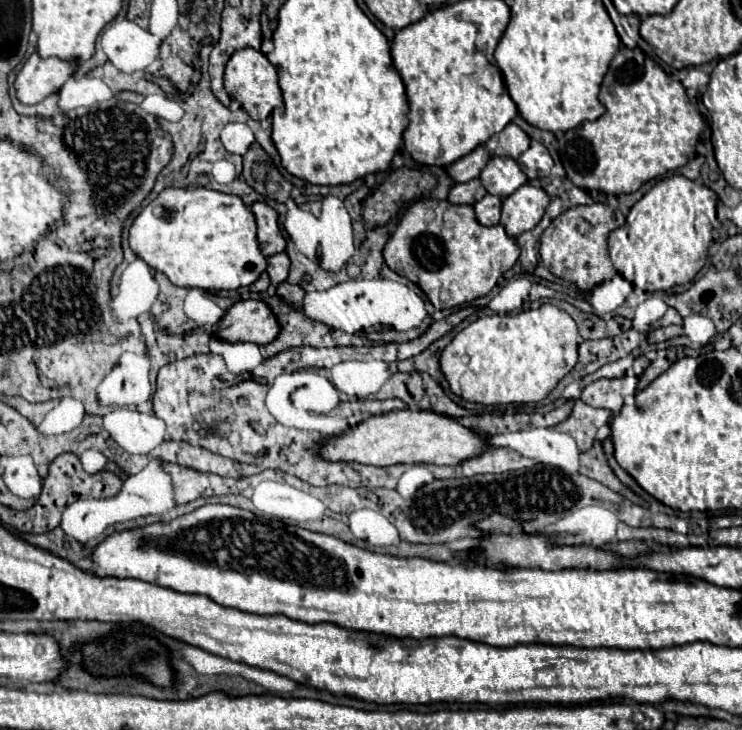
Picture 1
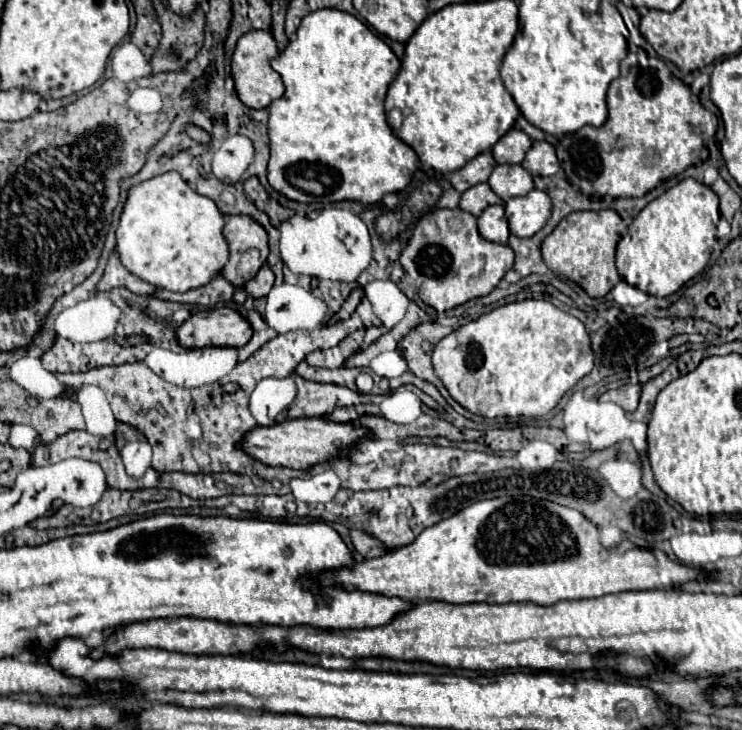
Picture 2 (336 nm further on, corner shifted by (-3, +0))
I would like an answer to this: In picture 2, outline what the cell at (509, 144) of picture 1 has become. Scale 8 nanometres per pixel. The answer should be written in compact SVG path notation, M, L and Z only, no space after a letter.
M511 129L493 145L491 153L497 163L521 163L529 147L531 147L529 135L525 135L519 129Z

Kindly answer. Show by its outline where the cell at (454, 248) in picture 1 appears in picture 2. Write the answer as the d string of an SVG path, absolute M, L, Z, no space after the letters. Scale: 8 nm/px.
M435 209L423 215L407 247L401 251L401 265L415 281L423 303L437 313L449 311L471 299L489 295L513 265L513 249L509 245L487 241L477 231L477 219L463 209Z

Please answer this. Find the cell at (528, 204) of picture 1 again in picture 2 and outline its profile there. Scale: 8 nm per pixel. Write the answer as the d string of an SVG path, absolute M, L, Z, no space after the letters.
M533 189L523 197L505 203L509 229L517 237L533 237L551 217L551 199L545 191Z

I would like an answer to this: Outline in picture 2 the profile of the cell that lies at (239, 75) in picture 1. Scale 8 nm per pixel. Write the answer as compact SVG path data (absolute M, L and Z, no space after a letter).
M249 31L245 33L235 47L231 57L231 77L235 81L235 91L239 99L251 109L265 109L271 101L279 99L285 91L281 77L273 71L271 59L277 57L277 45L269 31Z

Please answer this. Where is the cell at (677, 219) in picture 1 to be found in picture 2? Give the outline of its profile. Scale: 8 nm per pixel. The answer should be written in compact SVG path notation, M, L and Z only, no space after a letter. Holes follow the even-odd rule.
M687 177L675 187L653 199L629 226L628 234L616 247L619 275L633 287L667 297L701 273L716 243L716 227L720 220L719 198L711 187ZM705 207L705 211L701 209Z

